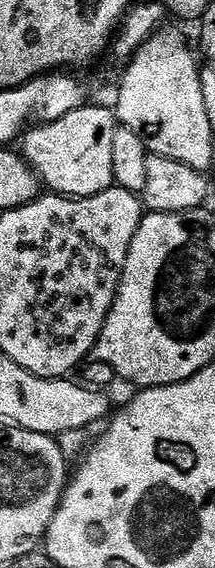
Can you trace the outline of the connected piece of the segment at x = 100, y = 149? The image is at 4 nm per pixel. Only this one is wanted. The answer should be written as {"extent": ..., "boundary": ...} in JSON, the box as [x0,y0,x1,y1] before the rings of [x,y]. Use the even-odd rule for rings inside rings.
{"extent":[22,103,118,199],"boundary":[[[93,103],[70,111],[62,119],[49,125],[37,124],[22,138],[22,156],[37,177],[53,194],[79,199],[93,197],[113,188],[114,135],[118,128],[116,114],[111,108],[99,109]]]}

